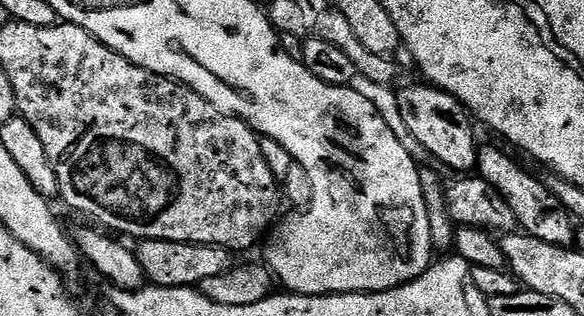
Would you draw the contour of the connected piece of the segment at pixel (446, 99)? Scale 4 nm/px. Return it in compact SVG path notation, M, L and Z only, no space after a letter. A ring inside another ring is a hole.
M429 82L421 83L397 89L400 113L403 114L405 125L411 131L412 137L420 142L427 157L435 156L444 167L458 172L454 174L469 173L478 163L480 147L479 141L474 141L475 121L455 96L442 88L435 88Z

